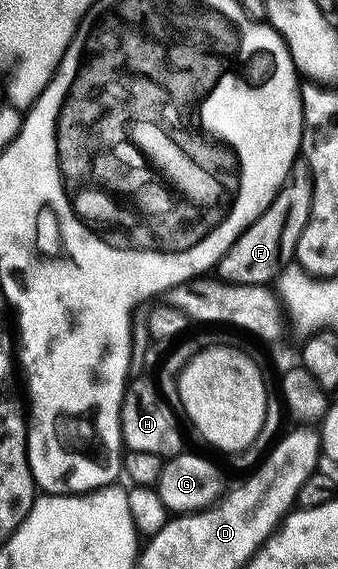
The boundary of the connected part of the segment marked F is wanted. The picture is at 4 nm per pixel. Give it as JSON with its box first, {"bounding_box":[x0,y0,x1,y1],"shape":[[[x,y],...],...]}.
{"bounding_box":[216,160,314,286],"shape":[[[304,160],[294,163],[290,178],[280,188],[280,192],[268,204],[268,208],[253,224],[228,248],[228,252],[218,261],[216,274],[221,281],[232,282],[236,286],[264,286],[273,283],[285,266],[291,265],[298,249],[300,232],[308,224],[312,212],[312,192],[314,181],[310,166]]]}

